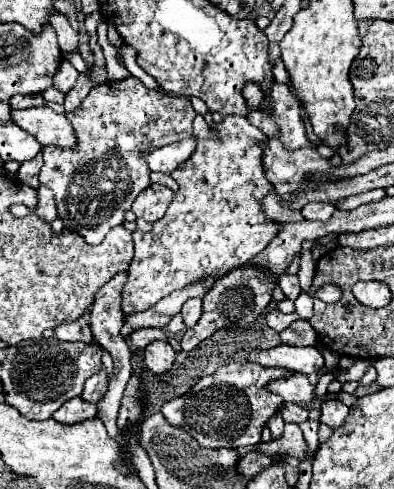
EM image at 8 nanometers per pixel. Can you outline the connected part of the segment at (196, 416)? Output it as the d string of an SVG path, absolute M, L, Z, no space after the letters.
M227 363L217 369L217 373L199 379L185 395L167 401L161 407L165 419L187 431L199 441L199 445L209 449L221 447L249 447L261 441L261 431L267 425L269 417L277 413L283 405L279 395L267 391L267 383L293 375L293 371L281 367L263 367L259 363Z

